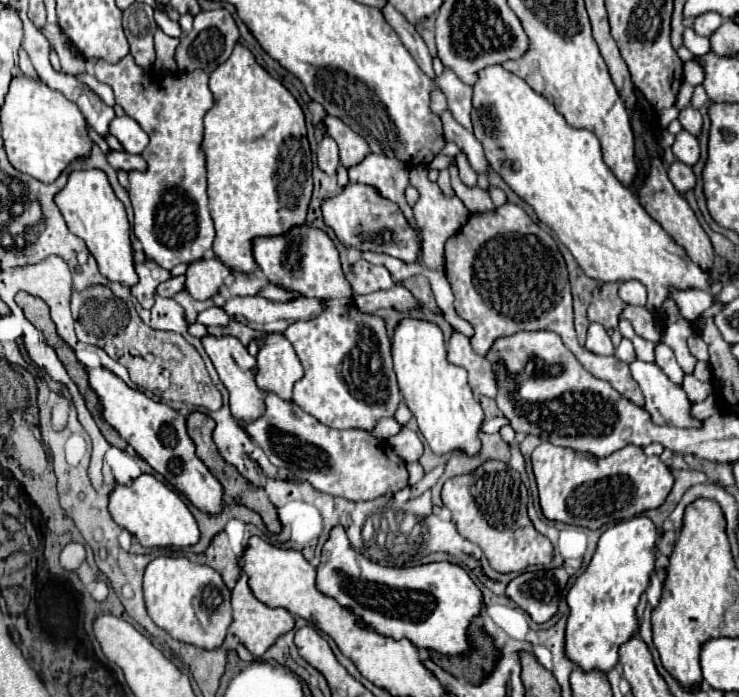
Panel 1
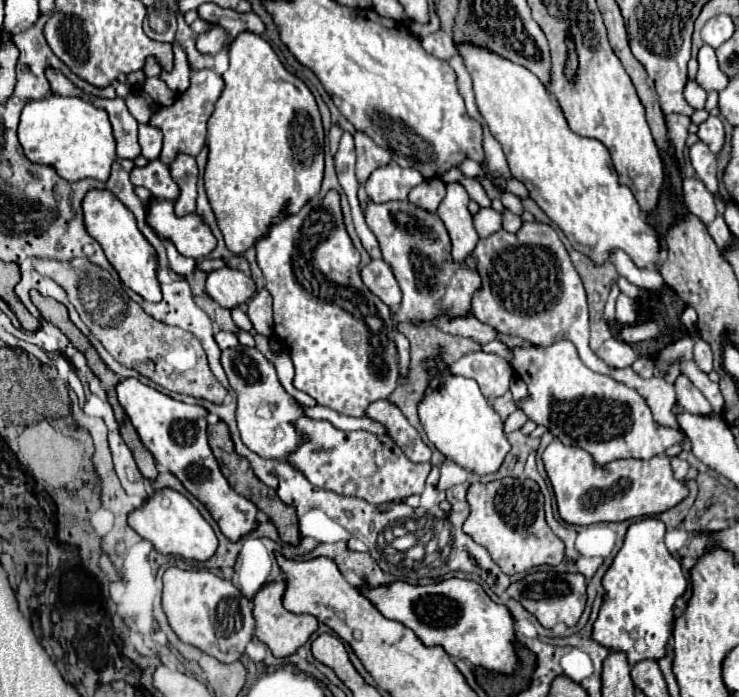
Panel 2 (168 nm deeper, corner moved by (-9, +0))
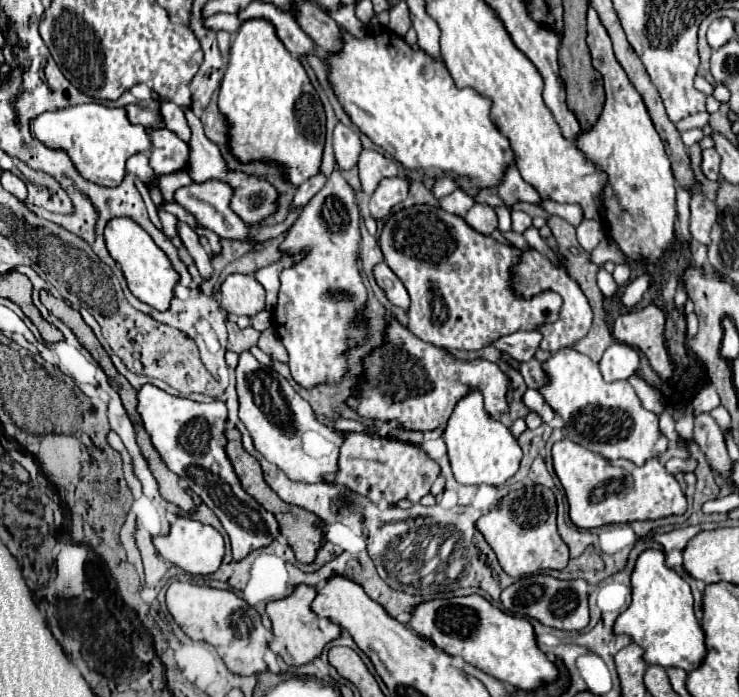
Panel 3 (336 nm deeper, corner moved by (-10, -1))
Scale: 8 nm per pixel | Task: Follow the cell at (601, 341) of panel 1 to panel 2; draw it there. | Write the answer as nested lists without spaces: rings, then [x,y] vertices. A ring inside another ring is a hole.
[[[618,337],[606,339],[606,341],[600,345],[600,349],[596,351],[596,355],[598,355],[602,361],[606,361],[608,365],[614,365],[614,367],[628,367],[628,365],[632,365],[634,359],[638,357],[638,355],[632,351],[632,347],[630,347],[626,341],[618,339]]]

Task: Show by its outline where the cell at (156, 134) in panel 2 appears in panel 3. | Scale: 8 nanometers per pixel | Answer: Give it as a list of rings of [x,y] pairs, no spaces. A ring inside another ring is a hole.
[[[147,130],[151,136],[151,154],[149,164],[157,176],[173,174],[185,170],[189,164],[189,144],[183,142],[175,132],[163,130]]]

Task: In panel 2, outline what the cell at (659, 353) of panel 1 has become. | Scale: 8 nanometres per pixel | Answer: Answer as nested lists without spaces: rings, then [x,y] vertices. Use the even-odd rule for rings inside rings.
[[[678,375],[678,379],[674,381],[674,389],[678,403],[682,403],[684,409],[690,409],[690,413],[712,413],[712,407],[702,391],[694,387],[694,383],[686,375]]]

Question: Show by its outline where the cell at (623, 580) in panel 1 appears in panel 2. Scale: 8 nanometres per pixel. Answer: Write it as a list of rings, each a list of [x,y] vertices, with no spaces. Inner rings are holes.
[[[646,517],[628,527],[624,543],[614,557],[610,569],[602,577],[602,607],[592,625],[592,639],[610,651],[622,651],[628,663],[642,659],[664,657],[664,647],[670,637],[672,607],[686,591],[686,579],[680,563],[670,555],[664,543],[666,525],[660,519]],[[644,639],[646,649],[636,649],[636,641]]]

